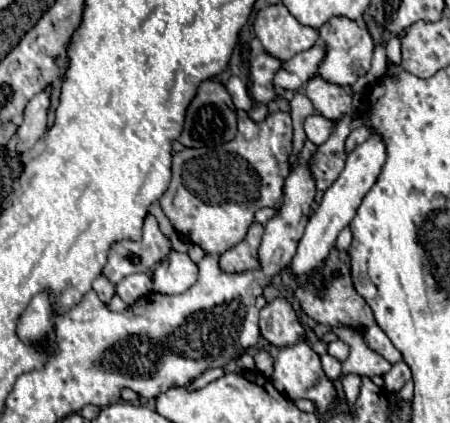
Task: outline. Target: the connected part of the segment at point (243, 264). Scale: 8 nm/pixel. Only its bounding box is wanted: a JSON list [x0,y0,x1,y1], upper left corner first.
[221,223,263,273]

